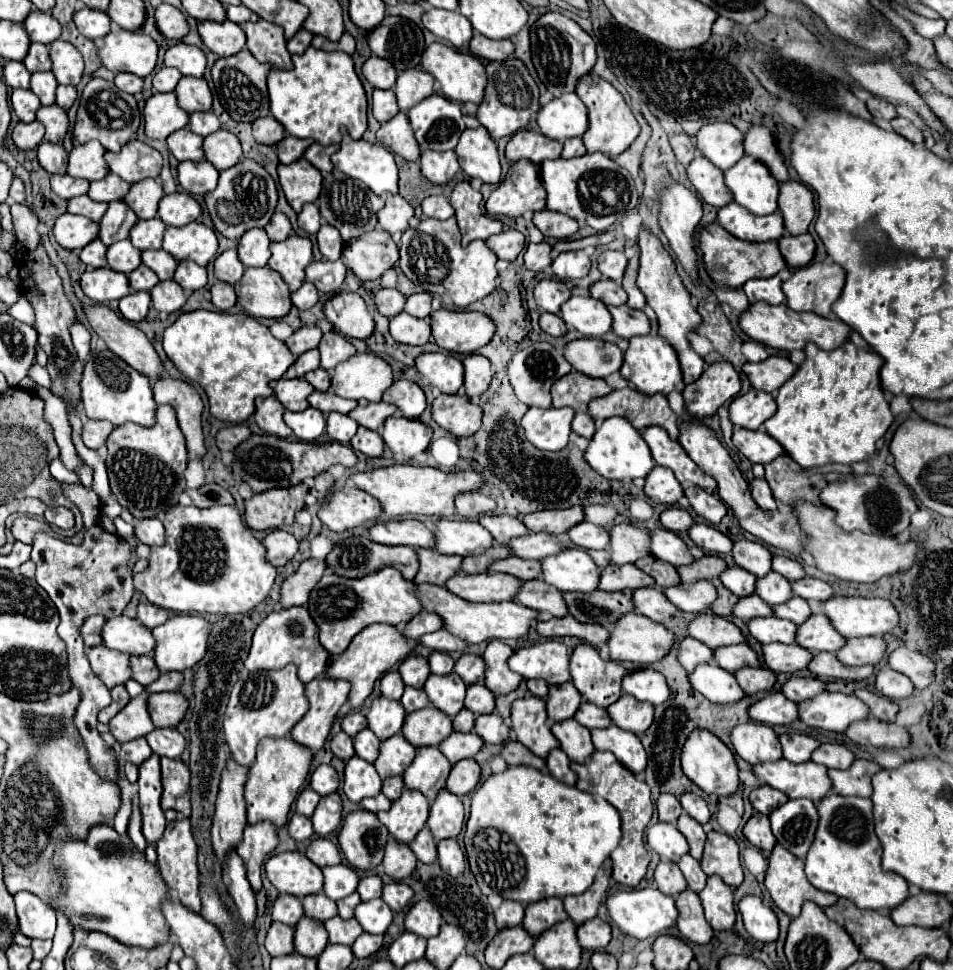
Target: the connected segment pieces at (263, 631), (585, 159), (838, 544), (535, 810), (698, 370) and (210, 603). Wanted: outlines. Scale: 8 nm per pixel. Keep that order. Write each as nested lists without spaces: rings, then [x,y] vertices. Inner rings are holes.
[[[305,606],[299,608],[285,608],[279,612],[271,612],[255,630],[253,644],[249,656],[245,660],[245,668],[255,670],[277,670],[285,664],[295,664],[299,668],[299,680],[311,682],[313,678],[321,676],[329,666],[329,652],[319,642],[319,628],[311,620],[311,614]]]
[[[601,152],[585,154],[571,160],[543,160],[541,182],[547,192],[547,208],[575,218],[579,224],[587,224],[597,232],[607,230],[611,224],[623,218],[627,210],[637,206],[639,194],[631,174]]]
[[[797,500],[793,504],[795,516],[799,520],[801,530],[805,532],[803,540],[803,550],[813,556],[815,566],[823,570],[825,574],[831,574],[841,580],[849,582],[877,582],[881,576],[891,576],[895,572],[903,572],[911,568],[915,560],[915,552],[919,550],[919,544],[909,540],[909,542],[897,542],[895,538],[883,538],[875,534],[865,534],[865,532],[843,532],[835,524],[835,516],[831,508],[827,506],[815,506],[805,500]]]
[[[509,766],[501,774],[493,774],[473,792],[471,816],[465,830],[465,848],[471,872],[485,896],[499,894],[505,900],[521,904],[539,902],[543,898],[583,894],[595,880],[597,870],[609,858],[621,840],[619,812],[601,796],[581,792],[555,780],[551,774],[531,766]],[[479,830],[497,830],[499,836],[479,836]]]
[[[641,228],[637,244],[641,248],[641,266],[639,266],[639,278],[637,278],[639,290],[647,296],[647,304],[657,314],[659,334],[663,334],[669,340],[669,344],[673,344],[673,348],[677,348],[681,370],[683,370],[683,382],[691,384],[703,374],[703,368],[705,368],[703,358],[689,346],[689,340],[687,340],[687,334],[701,324],[701,316],[691,306],[691,296],[685,290],[685,286],[675,270],[675,262],[669,256],[669,252],[663,248],[661,240],[649,228]]]
[[[175,506],[165,514],[163,526],[167,530],[167,538],[163,548],[151,548],[149,568],[141,574],[133,576],[135,588],[147,596],[151,604],[159,608],[175,610],[179,614],[239,614],[249,612],[259,602],[269,596],[269,590],[275,582],[277,570],[265,558],[265,546],[253,536],[253,530],[243,522],[237,506],[213,506],[213,508],[197,508],[197,506]],[[219,548],[223,548],[223,566],[219,570]]]

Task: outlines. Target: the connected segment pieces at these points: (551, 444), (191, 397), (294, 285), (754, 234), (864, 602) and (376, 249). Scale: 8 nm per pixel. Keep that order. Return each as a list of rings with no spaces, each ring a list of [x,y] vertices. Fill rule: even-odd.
[[[529,408],[521,420],[521,426],[533,446],[555,452],[563,450],[569,442],[573,414],[575,412],[571,408]]]
[[[163,374],[157,380],[153,380],[151,388],[157,404],[169,404],[175,408],[179,428],[183,430],[183,436],[187,440],[189,460],[203,458],[205,456],[203,430],[201,430],[203,402],[199,392],[187,380],[171,378],[169,374]]]
[[[291,234],[283,242],[271,242],[269,266],[277,270],[283,280],[289,284],[289,290],[295,292],[305,282],[305,268],[313,260],[313,244],[309,238]]]
[[[729,202],[727,206],[719,208],[717,222],[735,238],[749,242],[779,240],[785,234],[785,226],[779,210],[767,216],[755,216],[737,202]]]
[[[833,596],[823,604],[825,614],[845,638],[883,636],[899,624],[899,614],[883,598],[849,598]]]
[[[377,228],[347,242],[341,260],[359,280],[377,280],[399,260],[399,248],[387,232]]]

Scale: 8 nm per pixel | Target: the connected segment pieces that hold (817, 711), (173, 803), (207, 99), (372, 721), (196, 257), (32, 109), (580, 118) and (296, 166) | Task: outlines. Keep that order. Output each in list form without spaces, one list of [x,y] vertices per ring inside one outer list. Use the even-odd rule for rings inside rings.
[[[823,692],[799,704],[799,716],[809,728],[825,732],[845,732],[853,722],[869,718],[869,708],[859,698]]]
[[[161,758],[161,780],[163,780],[163,796],[161,808],[163,810],[177,810],[183,816],[191,814],[191,794],[189,794],[189,766],[183,760]]]
[[[183,76],[175,88],[179,106],[185,108],[185,112],[207,112],[211,110],[211,90],[203,78],[189,78]]]
[[[379,696],[373,700],[371,710],[367,712],[367,722],[379,740],[387,740],[401,732],[405,722],[405,710],[401,702]]]
[[[191,222],[181,228],[167,228],[163,238],[163,250],[167,250],[177,262],[193,260],[199,266],[207,266],[217,254],[217,234],[203,222]]]
[[[13,90],[11,106],[13,106],[13,110],[21,122],[33,122],[35,112],[39,110],[41,102],[31,90]]]
[[[563,94],[545,104],[537,114],[541,132],[553,140],[581,138],[587,132],[587,106],[577,94]]]
[[[299,158],[297,162],[287,166],[279,164],[279,184],[295,212],[301,212],[303,204],[317,200],[321,192],[321,182],[321,172],[305,158]]]

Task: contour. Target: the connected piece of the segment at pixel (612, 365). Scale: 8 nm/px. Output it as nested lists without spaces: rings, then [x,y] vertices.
[[[601,338],[573,340],[565,346],[563,354],[575,370],[593,378],[607,378],[623,364],[623,352],[619,346]]]

